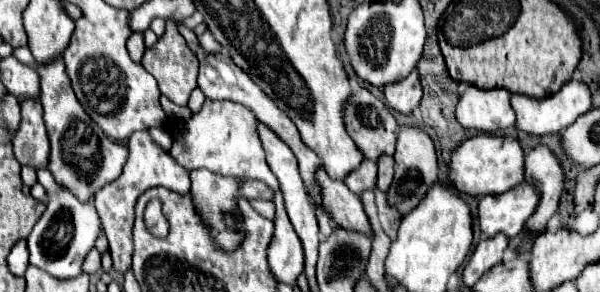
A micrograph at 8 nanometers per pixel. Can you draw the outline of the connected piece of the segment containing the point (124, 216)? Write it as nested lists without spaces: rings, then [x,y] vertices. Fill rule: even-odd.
[[[137,131],[133,133],[133,145],[129,145],[129,157],[127,157],[127,163],[123,165],[123,173],[113,183],[101,187],[94,199],[95,207],[99,209],[99,215],[103,217],[103,229],[109,239],[109,253],[113,257],[113,269],[117,273],[127,273],[131,269],[131,253],[133,253],[131,229],[135,219],[135,213],[133,213],[135,201],[141,193],[159,185],[185,195],[189,193],[189,173],[179,169],[179,165],[175,165],[175,159],[151,141],[147,131]]]

